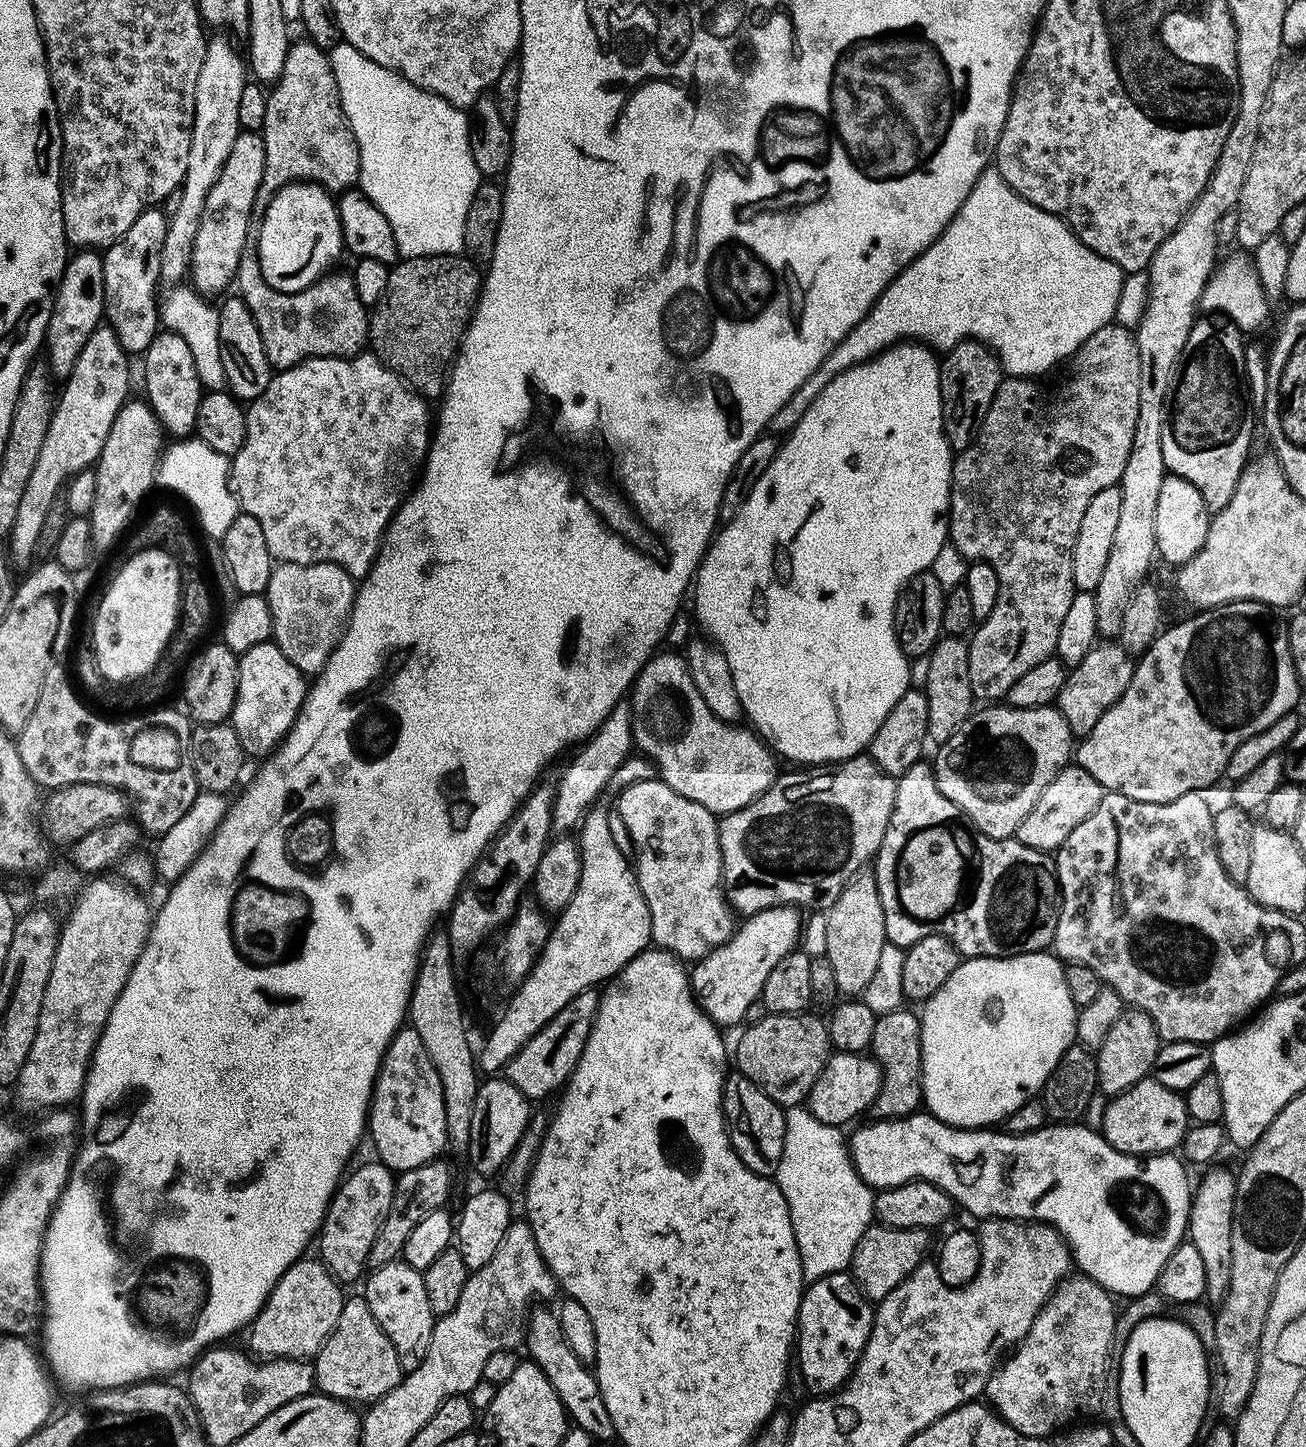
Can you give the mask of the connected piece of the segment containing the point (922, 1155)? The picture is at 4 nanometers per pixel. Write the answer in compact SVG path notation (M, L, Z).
M917 1110L910 1116L903 1116L897 1120L886 1120L883 1118L873 1119L873 1124L864 1124L853 1136L850 1136L850 1151L852 1154L852 1165L858 1170L858 1174L873 1190L883 1190L902 1186L911 1180L925 1180L936 1184L957 1205L960 1204L972 1216L977 1216L977 1221L985 1220L1036 1220L1040 1224L1049 1224L1050 1227L1058 1229L1060 1236L1068 1243L1068 1251L1071 1252L1075 1267L1079 1269L1088 1279L1098 1282L1111 1292L1113 1297L1133 1298L1144 1292L1153 1291L1157 1287L1160 1271L1166 1266L1170 1254L1180 1244L1185 1243L1188 1235L1188 1219L1192 1209L1193 1185L1188 1185L1188 1172L1185 1161L1176 1154L1157 1154L1154 1156L1128 1156L1111 1148L1104 1140L1099 1131L1091 1132L1083 1128L1080 1122L1052 1122L1040 1128L1037 1132L1030 1134L1012 1135L1007 1130L973 1130L970 1128L953 1128L951 1124L942 1122L937 1116L933 1116L924 1110Z

